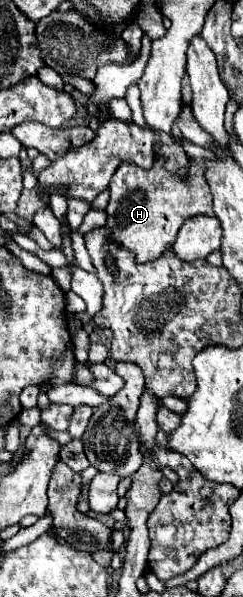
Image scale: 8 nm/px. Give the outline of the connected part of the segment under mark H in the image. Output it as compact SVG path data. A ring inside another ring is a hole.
M156 157L150 171L134 167L132 163L122 163L110 181L110 203L106 207L108 221L106 227L112 231L112 239L126 249L136 253L138 263L154 261L170 247L178 235L178 229L186 219L196 215L214 215L210 211L210 185L206 183L206 167L194 159L188 159L186 177L178 171L166 171L166 159Z

